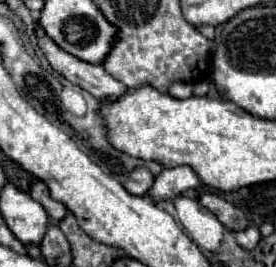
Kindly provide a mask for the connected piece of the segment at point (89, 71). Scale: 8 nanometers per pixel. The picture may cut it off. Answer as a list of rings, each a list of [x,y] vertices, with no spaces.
[[[35,23],[35,35],[39,41],[39,49],[45,53],[49,65],[57,73],[61,73],[65,79],[69,79],[71,83],[89,91],[95,99],[99,99],[99,101],[117,99],[119,95],[123,95],[127,91],[127,87],[121,81],[113,79],[103,69],[103,65],[87,63],[87,61],[59,49],[59,45],[55,45],[55,41],[51,41],[37,23]]]

